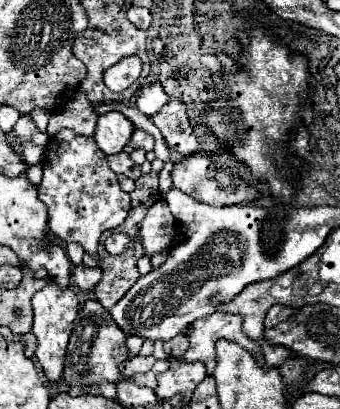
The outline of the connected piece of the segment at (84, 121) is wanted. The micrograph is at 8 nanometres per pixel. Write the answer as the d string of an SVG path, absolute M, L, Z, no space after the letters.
M76 91L76 95L72 95L70 103L60 113L52 113L46 133L56 135L60 129L66 127L66 129L72 129L80 135L92 137L94 127L96 127L96 119L98 119L98 115L94 113L88 99L84 99L84 93Z

